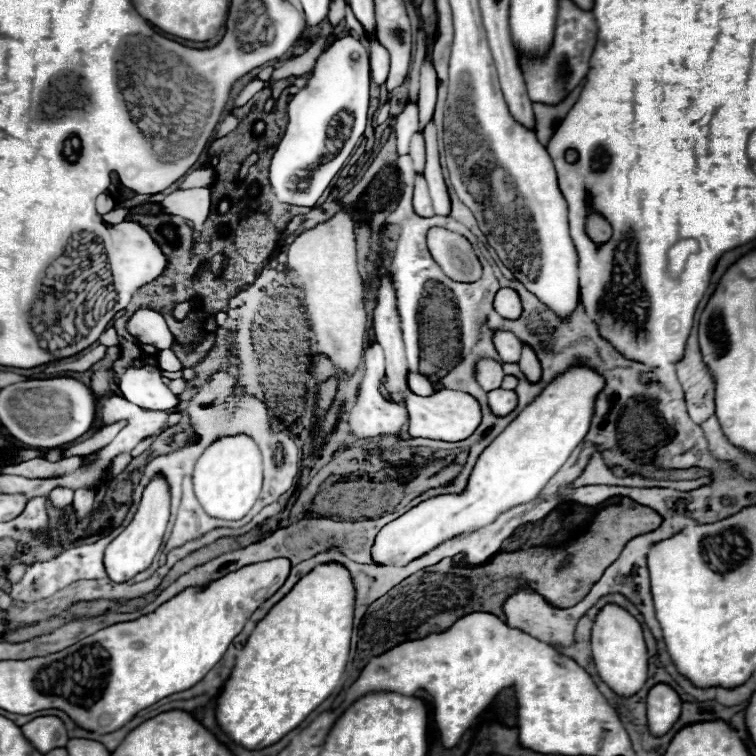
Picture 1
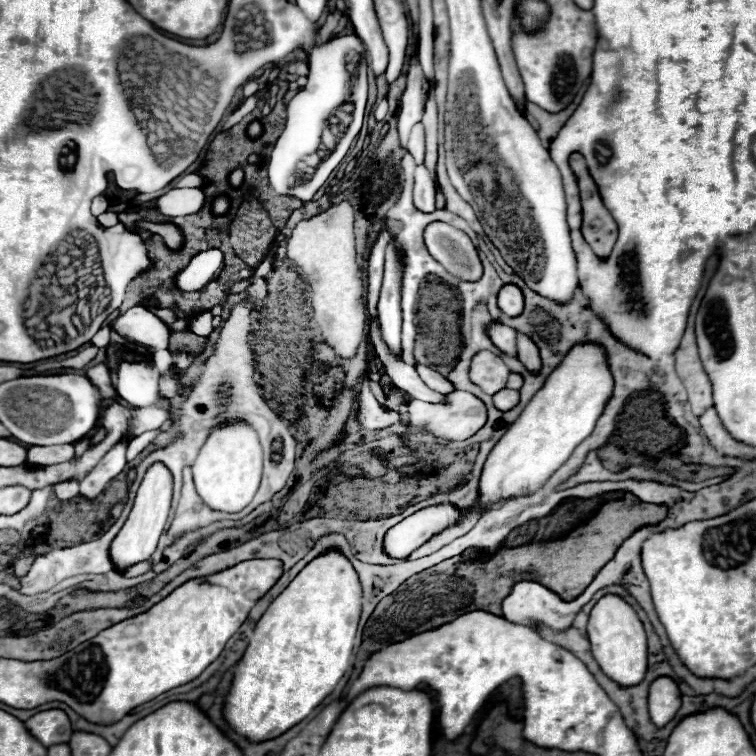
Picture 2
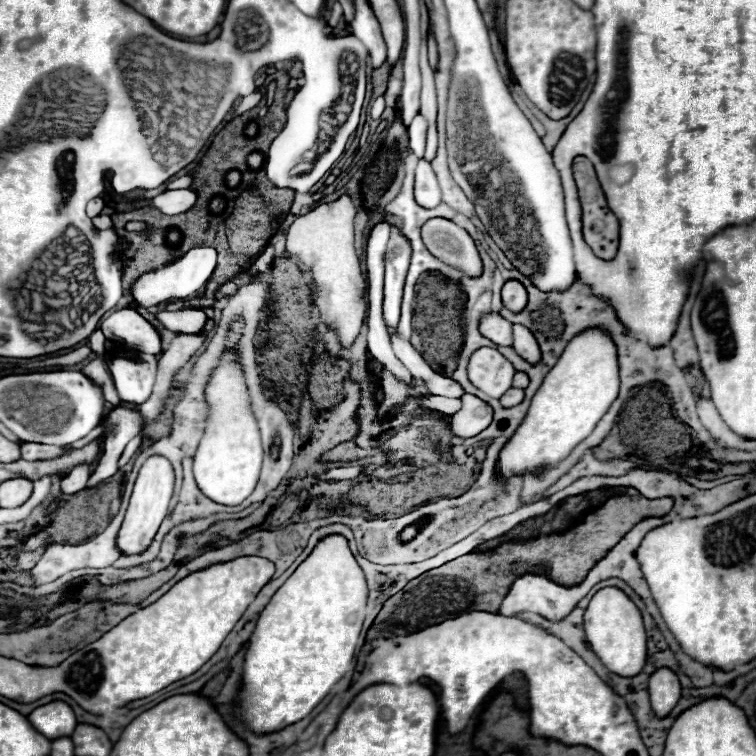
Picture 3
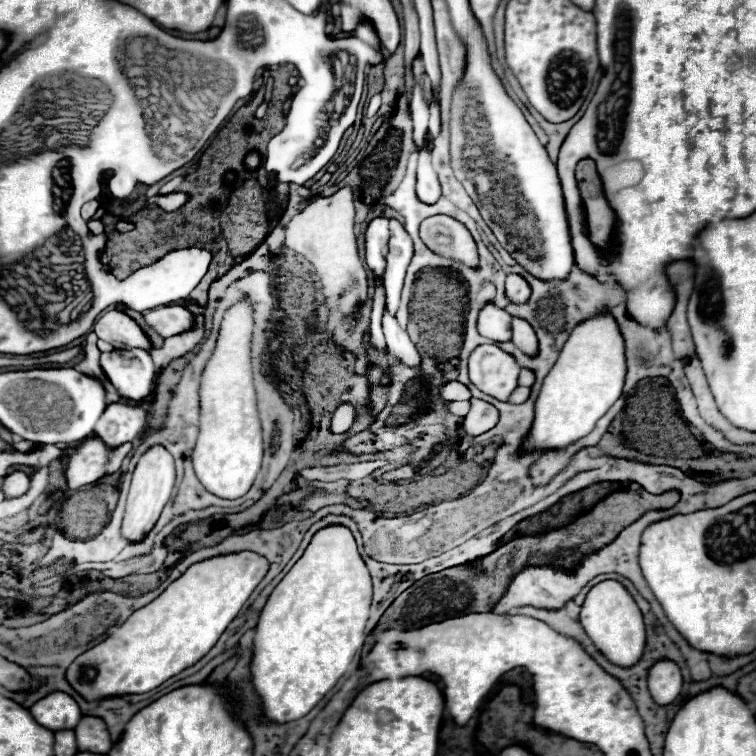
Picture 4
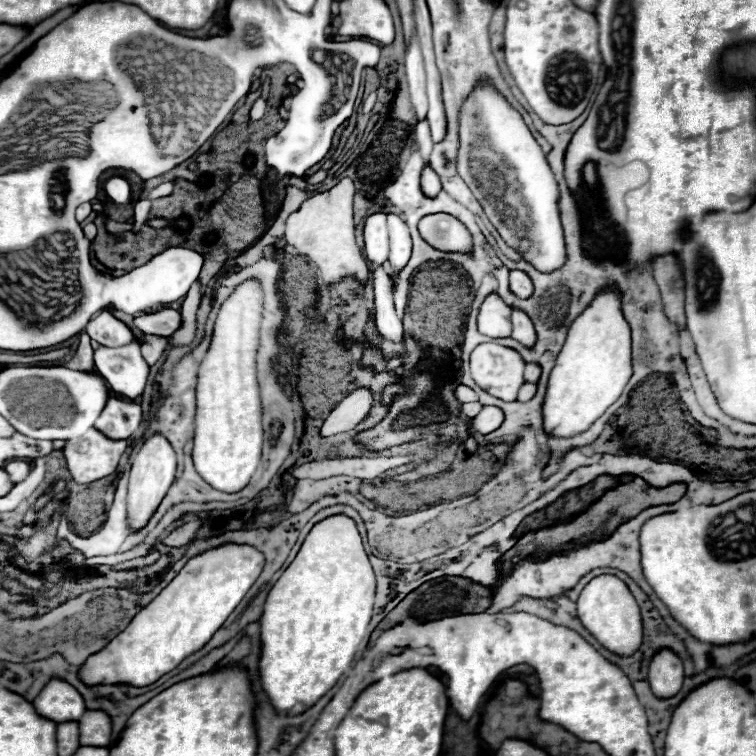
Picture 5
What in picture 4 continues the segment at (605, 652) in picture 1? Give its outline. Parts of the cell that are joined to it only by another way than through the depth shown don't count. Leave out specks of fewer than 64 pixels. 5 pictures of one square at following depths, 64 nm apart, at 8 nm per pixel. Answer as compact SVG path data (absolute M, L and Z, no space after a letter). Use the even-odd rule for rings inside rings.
M602 580L590 588L590 592L584 598L584 604L580 606L580 624L584 626L590 640L596 644L596 648L612 664L632 666L634 662L640 660L644 644L646 644L642 612L636 606L634 598L628 594L628 590L620 582Z

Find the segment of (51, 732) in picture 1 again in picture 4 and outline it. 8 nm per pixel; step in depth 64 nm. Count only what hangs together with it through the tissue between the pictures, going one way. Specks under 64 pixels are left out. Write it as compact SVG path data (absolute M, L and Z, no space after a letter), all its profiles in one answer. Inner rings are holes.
M50 692L42 700L38 700L30 708L32 716L36 718L38 724L50 728L50 730L62 730L62 728L76 728L80 720L80 706L78 702L66 694L66 692Z

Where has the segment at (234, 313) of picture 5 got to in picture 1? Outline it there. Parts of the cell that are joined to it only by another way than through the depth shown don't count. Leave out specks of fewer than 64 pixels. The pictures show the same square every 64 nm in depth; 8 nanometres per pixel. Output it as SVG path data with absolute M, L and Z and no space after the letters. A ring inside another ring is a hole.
M222 436L214 440L194 466L194 494L210 516L238 520L256 502L262 490L262 454L250 436Z

